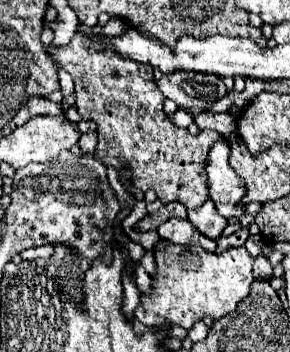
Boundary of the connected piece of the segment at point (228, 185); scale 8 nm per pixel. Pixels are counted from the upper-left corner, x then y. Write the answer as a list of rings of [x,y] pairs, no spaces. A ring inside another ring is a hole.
[[[220,139],[214,143],[214,147],[208,153],[206,163],[206,185],[208,185],[208,197],[216,203],[216,209],[226,219],[242,217],[244,209],[236,207],[236,203],[244,195],[244,181],[234,173],[234,169],[228,165],[230,157],[230,141]]]

